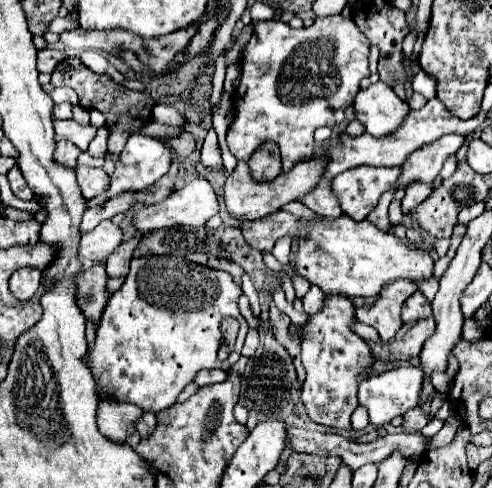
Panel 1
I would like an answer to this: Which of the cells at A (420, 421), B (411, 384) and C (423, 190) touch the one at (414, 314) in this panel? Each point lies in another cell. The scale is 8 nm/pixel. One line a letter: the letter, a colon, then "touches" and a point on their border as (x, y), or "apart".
A: apart
B: apart
C: apart

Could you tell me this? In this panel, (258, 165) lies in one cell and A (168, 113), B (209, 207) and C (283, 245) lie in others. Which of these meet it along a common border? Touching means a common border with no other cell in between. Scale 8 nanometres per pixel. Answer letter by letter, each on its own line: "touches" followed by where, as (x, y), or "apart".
A: apart
B: apart
C: apart

